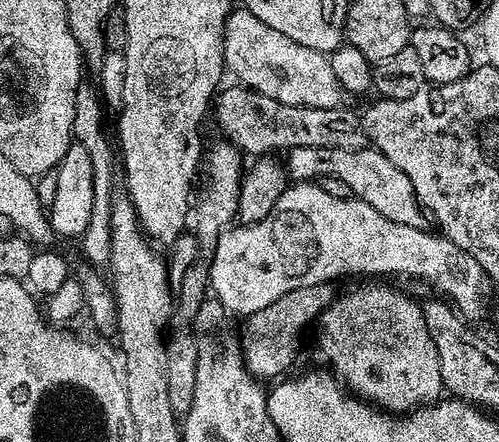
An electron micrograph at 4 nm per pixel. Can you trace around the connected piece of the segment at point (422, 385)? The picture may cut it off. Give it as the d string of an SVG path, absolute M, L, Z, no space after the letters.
M355 290L352 294L336 297L319 316L319 350L328 362L330 373L360 402L368 403L384 412L402 416L440 401L445 387L441 380L441 366L433 336L425 324L422 307L410 302L403 294L391 290Z

